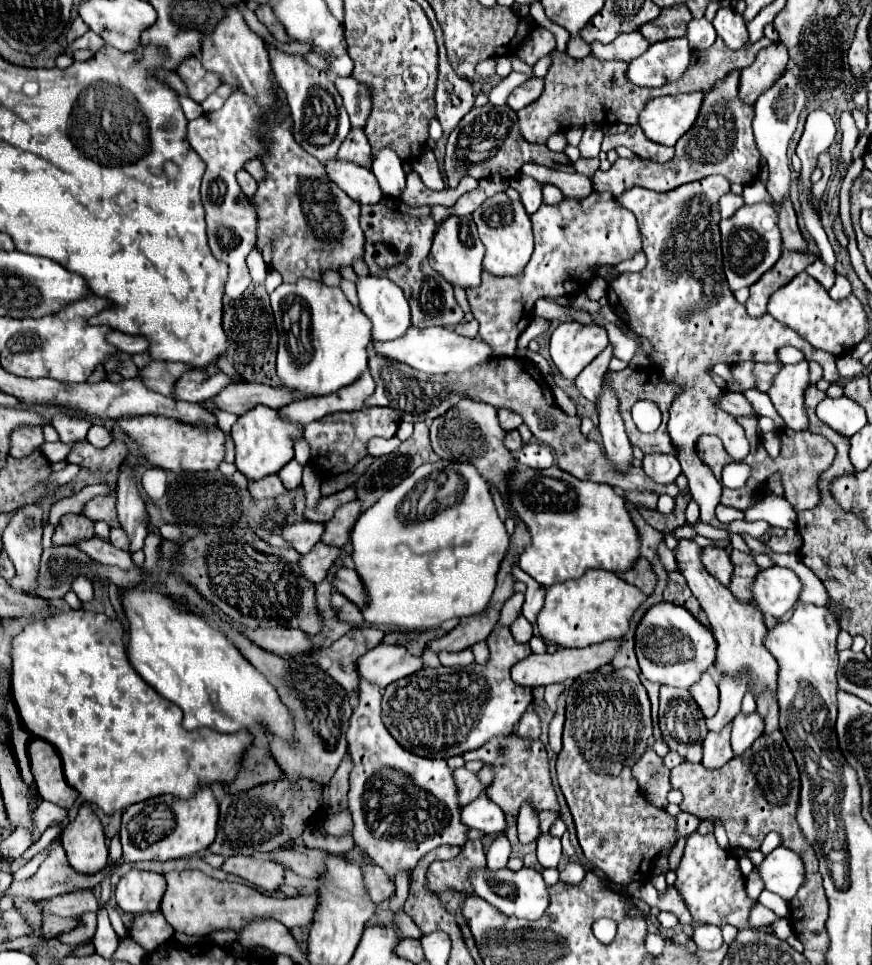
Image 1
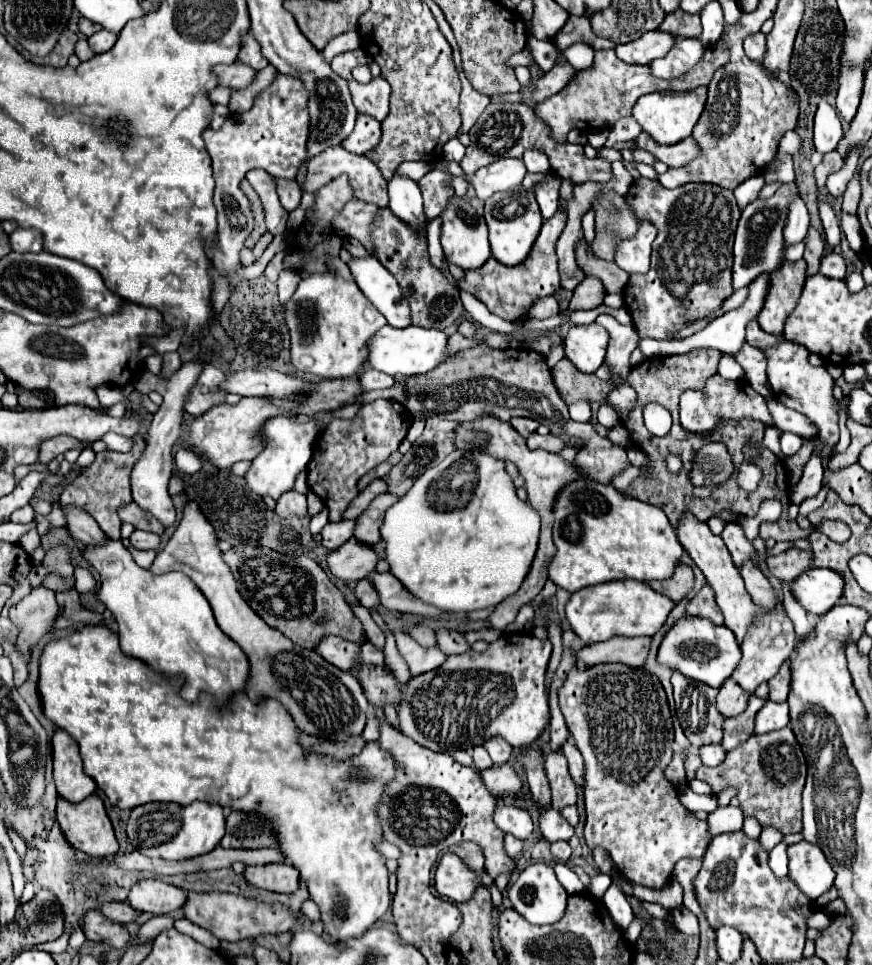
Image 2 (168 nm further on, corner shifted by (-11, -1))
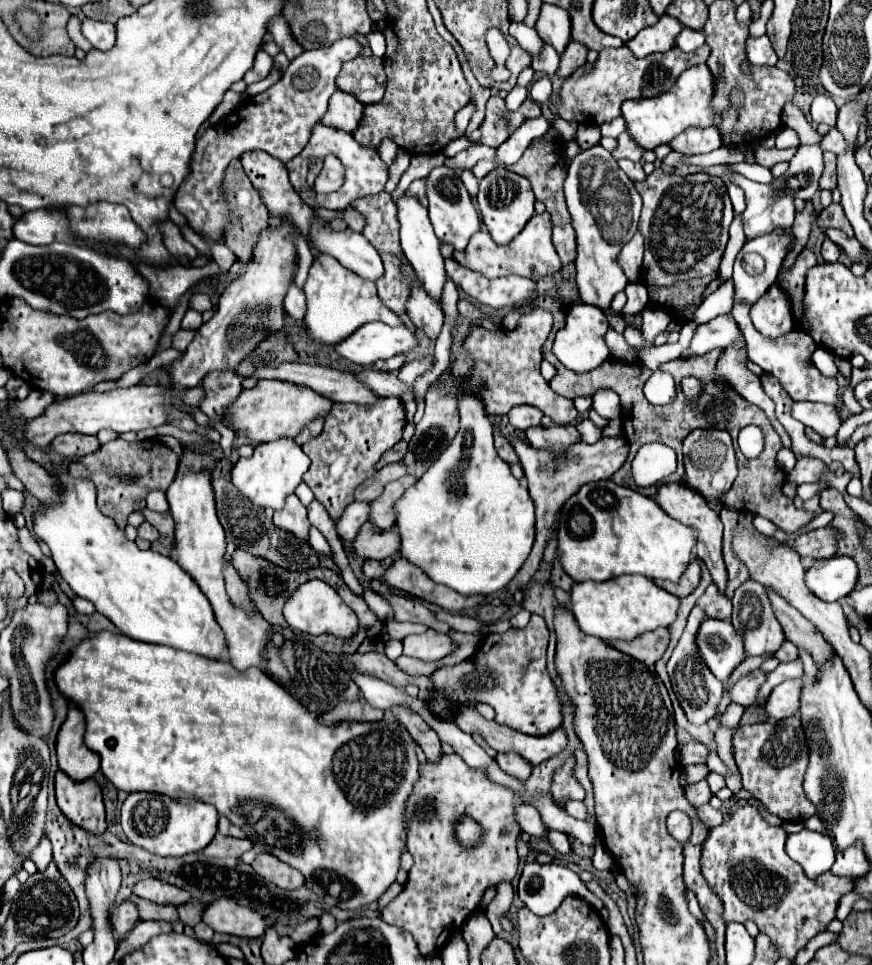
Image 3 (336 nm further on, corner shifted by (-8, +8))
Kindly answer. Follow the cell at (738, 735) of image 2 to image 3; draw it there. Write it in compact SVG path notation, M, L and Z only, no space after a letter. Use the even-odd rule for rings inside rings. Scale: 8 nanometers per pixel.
M795 659L791 663L781 663L775 671L771 671L767 675L767 681L761 685L757 701L755 701L755 707L761 705L767 699L767 695L773 691L773 687L777 687L779 683L783 683L787 679L797 679L797 677L803 677L803 665L801 665L799 659Z

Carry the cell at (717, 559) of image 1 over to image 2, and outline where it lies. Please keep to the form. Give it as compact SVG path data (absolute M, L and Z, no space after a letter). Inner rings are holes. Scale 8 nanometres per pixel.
M744 562L740 574L742 574L746 590L752 596L754 604L762 604L766 610L774 610L776 604L778 604L778 596L776 596L774 588L770 586L768 578L756 568L756 564L754 562Z

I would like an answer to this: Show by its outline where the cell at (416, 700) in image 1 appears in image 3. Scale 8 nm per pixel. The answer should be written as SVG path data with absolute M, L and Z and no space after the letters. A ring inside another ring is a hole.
M531 615L531 621L523 629L509 629L505 633L489 633L481 649L467 661L453 667L439 667L431 679L431 689L423 701L431 707L431 713L439 719L455 719L459 707L475 707L477 703L489 703L497 713L497 723L507 725L525 735L545 735L561 725L561 703L557 691L545 667L549 631L539 615Z

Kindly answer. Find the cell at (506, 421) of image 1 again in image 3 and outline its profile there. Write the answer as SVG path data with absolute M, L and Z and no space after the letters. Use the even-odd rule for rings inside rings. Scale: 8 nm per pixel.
M519 405L519 407L513 407L509 411L509 423L515 429L521 429L521 431L539 425L541 417L543 417L543 413L537 407L531 407L531 405Z

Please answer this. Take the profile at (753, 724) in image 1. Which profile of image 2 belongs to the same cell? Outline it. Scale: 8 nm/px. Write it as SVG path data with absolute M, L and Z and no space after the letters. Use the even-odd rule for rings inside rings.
M768 700L764 708L756 714L756 734L766 734L772 730L780 730L788 726L788 702L772 702Z

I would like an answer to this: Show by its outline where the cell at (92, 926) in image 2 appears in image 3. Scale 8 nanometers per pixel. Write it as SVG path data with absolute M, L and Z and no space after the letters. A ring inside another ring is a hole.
M123 901L121 905L115 905L113 911L111 911L111 925L113 925L113 931L115 935L121 939L127 935L127 931L131 931L139 919L139 913L137 913L137 907L133 903L127 903Z

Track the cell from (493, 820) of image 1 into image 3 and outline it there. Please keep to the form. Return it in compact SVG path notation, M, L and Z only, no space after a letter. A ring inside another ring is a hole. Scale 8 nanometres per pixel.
M521 801L515 805L515 819L517 819L521 831L523 833L529 833L531 837L541 837L541 833L545 831L545 827L541 823L541 817L535 811L535 807L525 805Z

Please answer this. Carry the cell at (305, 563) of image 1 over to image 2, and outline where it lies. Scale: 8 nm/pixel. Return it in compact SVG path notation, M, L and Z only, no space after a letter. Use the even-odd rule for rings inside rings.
M350 538L338 550L330 552L328 566L336 578L362 580L374 572L378 560L380 554L374 552L368 544L358 544L358 540Z

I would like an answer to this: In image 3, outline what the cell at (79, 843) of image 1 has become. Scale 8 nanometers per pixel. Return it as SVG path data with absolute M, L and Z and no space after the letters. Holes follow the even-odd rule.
M57 771L55 797L57 797L57 805L61 813L73 825L93 835L103 835L107 831L101 789L93 779L75 783L63 771Z

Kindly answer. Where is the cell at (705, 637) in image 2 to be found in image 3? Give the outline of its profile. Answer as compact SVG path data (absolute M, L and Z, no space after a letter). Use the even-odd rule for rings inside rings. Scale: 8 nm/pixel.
M705 619L697 631L695 645L705 665L721 681L727 681L733 669L745 659L743 639L729 621Z

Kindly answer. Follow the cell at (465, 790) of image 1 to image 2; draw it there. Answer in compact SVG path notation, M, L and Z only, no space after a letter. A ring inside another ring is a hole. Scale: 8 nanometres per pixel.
M510 762L482 770L480 776L482 776L484 784L488 786L488 790L492 794L496 794L498 798L506 792L518 792L522 788L522 778L518 776L516 768Z

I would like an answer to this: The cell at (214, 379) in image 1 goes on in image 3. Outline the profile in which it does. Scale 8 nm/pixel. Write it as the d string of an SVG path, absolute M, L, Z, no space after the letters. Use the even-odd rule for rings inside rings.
M281 363L275 367L267 365L267 367L255 369L255 373L251 377L253 379L279 379L279 381L295 383L299 387L309 387L317 395L327 397L335 403L367 403L367 401L375 403L375 399L379 399L373 391L367 391L367 387L363 387L363 383L359 383L353 373L345 373L345 371L337 371L337 369L321 367L321 365L303 365L303 363Z

